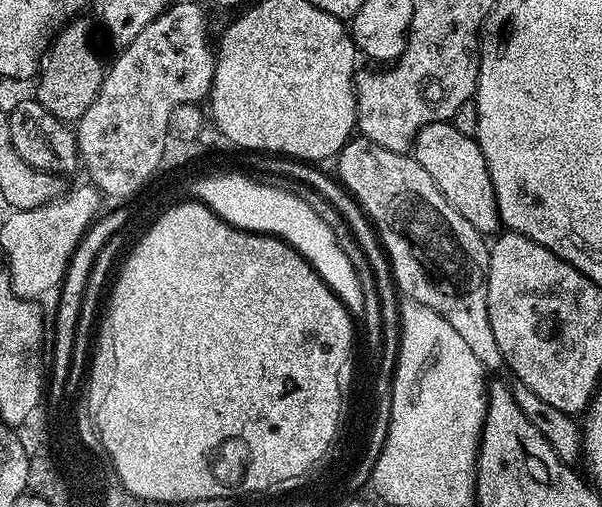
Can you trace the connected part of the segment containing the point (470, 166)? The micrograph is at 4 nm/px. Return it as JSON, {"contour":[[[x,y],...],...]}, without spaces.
{"contour":[[[451,121],[426,125],[416,138],[414,157],[422,169],[434,177],[434,185],[442,189],[442,197],[446,197],[446,201],[450,201],[450,205],[454,205],[454,209],[458,209],[458,213],[462,213],[462,217],[466,217],[466,221],[470,221],[481,235],[492,237],[501,230],[500,210],[490,181],[490,169],[486,169],[486,157],[482,157],[480,144],[473,136],[458,133]]]}

